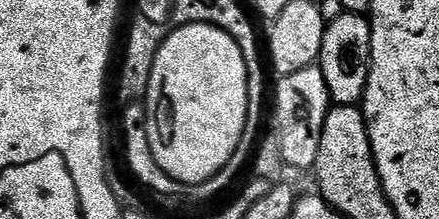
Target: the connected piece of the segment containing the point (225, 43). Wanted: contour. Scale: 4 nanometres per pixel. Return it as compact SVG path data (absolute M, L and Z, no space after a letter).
M196 22L172 29L157 52L145 99L149 148L157 164L184 186L217 176L249 128L247 101L245 56L233 36Z

